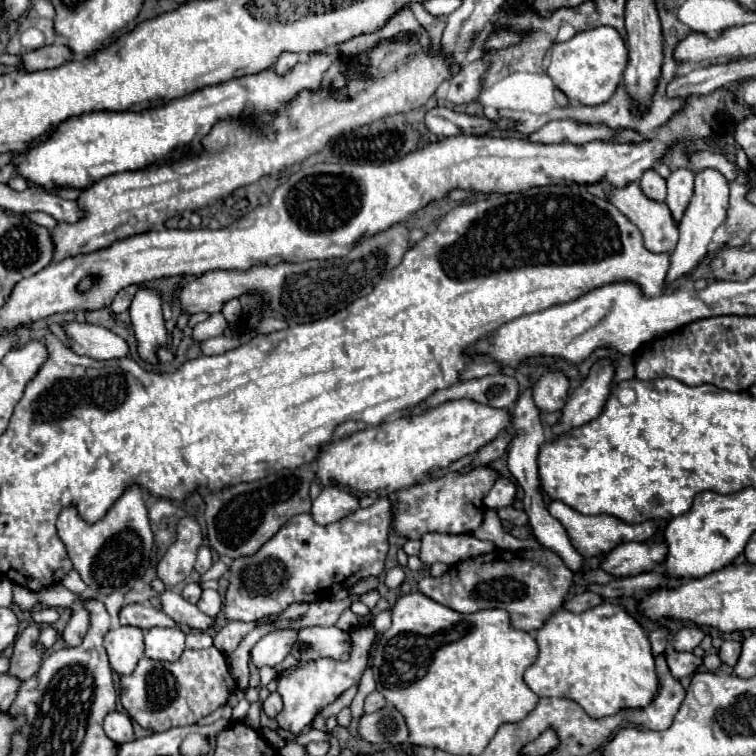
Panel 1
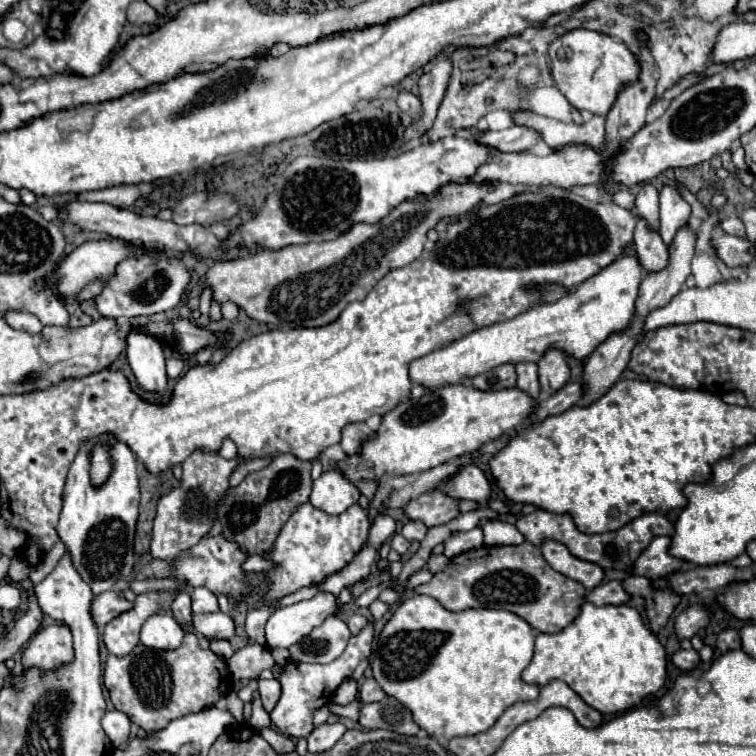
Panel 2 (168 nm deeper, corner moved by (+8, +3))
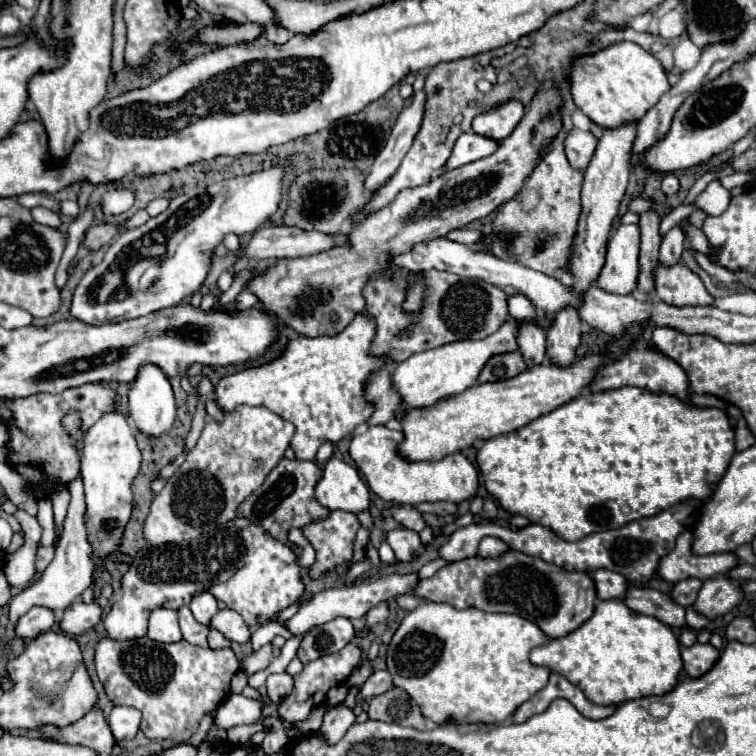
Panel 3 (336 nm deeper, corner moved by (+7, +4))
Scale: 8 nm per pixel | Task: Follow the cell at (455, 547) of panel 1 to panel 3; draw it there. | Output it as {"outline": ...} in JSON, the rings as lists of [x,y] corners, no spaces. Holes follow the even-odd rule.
{"outline":[[[407,505],[387,509],[385,515],[393,515],[405,529],[411,529],[411,531],[417,531],[417,533],[425,527],[425,521],[423,521],[421,513],[417,509],[407,509]]]}

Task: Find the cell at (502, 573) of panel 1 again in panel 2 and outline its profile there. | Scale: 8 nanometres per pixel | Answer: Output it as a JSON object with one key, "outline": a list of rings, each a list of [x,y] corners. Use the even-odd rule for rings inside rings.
{"outline":[[[530,542],[518,546],[482,546],[464,552],[450,562],[456,564],[448,564],[442,572],[434,574],[428,584],[416,586],[414,594],[432,596],[452,612],[466,608],[508,610],[524,618],[538,632],[548,634],[556,634],[572,624],[586,598],[586,588],[550,568],[540,548],[534,548]]]}

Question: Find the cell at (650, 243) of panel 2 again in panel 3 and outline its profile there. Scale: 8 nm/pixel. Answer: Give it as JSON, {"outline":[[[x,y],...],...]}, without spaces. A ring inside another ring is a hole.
{"outline":[[[657,263],[655,271],[655,293],[669,305],[711,305],[713,297],[707,293],[699,275],[695,275],[689,267],[675,263],[671,267],[663,267]]]}

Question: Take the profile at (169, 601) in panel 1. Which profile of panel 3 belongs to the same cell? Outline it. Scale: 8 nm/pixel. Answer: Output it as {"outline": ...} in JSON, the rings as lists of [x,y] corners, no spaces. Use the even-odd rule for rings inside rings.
{"outline":[[[221,609],[211,619],[209,627],[217,629],[219,633],[223,633],[229,641],[237,641],[237,643],[249,641],[249,627],[241,619],[241,615],[237,611],[233,611],[233,609]]]}

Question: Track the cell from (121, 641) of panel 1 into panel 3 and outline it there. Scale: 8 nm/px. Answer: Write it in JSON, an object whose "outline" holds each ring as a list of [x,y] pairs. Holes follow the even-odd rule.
{"outline":[[[245,519],[229,521],[183,543],[143,549],[129,565],[129,571],[121,581],[123,595],[109,609],[103,625],[107,635],[115,641],[145,637],[147,619],[153,609],[177,609],[189,605],[201,591],[213,593],[217,601],[223,601],[229,609],[237,611],[247,625],[263,625],[279,611],[293,605],[303,593],[301,569],[295,561],[297,555],[289,547]]]}

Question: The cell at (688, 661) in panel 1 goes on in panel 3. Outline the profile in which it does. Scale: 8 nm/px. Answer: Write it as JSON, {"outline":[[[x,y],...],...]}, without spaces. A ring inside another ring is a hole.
{"outline":[[[695,643],[693,647],[683,649],[681,657],[683,657],[683,669],[687,671],[687,675],[701,677],[703,673],[707,673],[713,667],[713,663],[719,657],[719,651],[715,647],[711,647],[709,643],[707,645]]]}

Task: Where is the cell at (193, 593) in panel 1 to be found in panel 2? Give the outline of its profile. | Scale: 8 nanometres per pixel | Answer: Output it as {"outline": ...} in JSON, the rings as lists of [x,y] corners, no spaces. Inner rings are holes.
{"outline":[[[184,590],[172,604],[172,616],[180,626],[192,626],[192,610],[190,610],[190,594]]]}

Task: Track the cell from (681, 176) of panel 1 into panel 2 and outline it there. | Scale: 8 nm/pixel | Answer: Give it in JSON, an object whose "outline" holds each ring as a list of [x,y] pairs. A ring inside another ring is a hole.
{"outline":[[[664,186],[660,192],[660,238],[666,246],[672,244],[676,232],[686,226],[690,218],[690,204],[680,196],[676,186]]]}

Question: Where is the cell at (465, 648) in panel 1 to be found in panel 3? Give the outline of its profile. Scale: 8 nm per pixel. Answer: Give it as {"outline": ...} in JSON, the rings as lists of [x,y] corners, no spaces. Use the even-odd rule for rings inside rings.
{"outline":[[[423,601],[423,603],[419,603],[413,611],[409,611],[409,613],[403,617],[399,629],[395,631],[395,635],[393,635],[391,643],[389,643],[389,649],[387,649],[387,671],[389,671],[391,677],[393,677],[393,685],[399,687],[399,689],[403,689],[403,691],[407,691],[407,693],[411,695],[411,699],[415,699],[415,703],[421,707],[423,717],[425,717],[425,719],[431,719],[435,725],[445,725],[445,723],[451,723],[451,721],[455,721],[455,723],[459,723],[459,725],[461,725],[461,723],[483,723],[483,725],[493,725],[493,723],[495,723],[495,725],[501,725],[501,723],[505,723],[505,721],[511,717],[511,713],[513,713],[523,701],[531,699],[539,689],[543,689],[543,687],[547,685],[549,669],[541,669],[541,667],[537,667],[537,665],[533,665],[533,663],[529,661],[529,651],[531,651],[533,647],[537,647],[537,645],[543,645],[545,641],[547,641],[545,633],[543,633],[535,623],[531,623],[531,621],[519,617],[519,615],[483,613],[483,611],[475,609],[475,607],[457,611],[455,607],[451,607],[451,605],[447,605],[447,603]]]}

